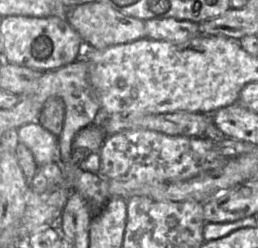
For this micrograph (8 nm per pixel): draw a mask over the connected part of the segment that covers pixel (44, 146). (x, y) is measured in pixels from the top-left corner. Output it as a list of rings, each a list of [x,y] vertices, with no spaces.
[[[37,121],[18,129],[19,142],[33,154],[37,166],[58,162],[58,137],[46,130]]]

